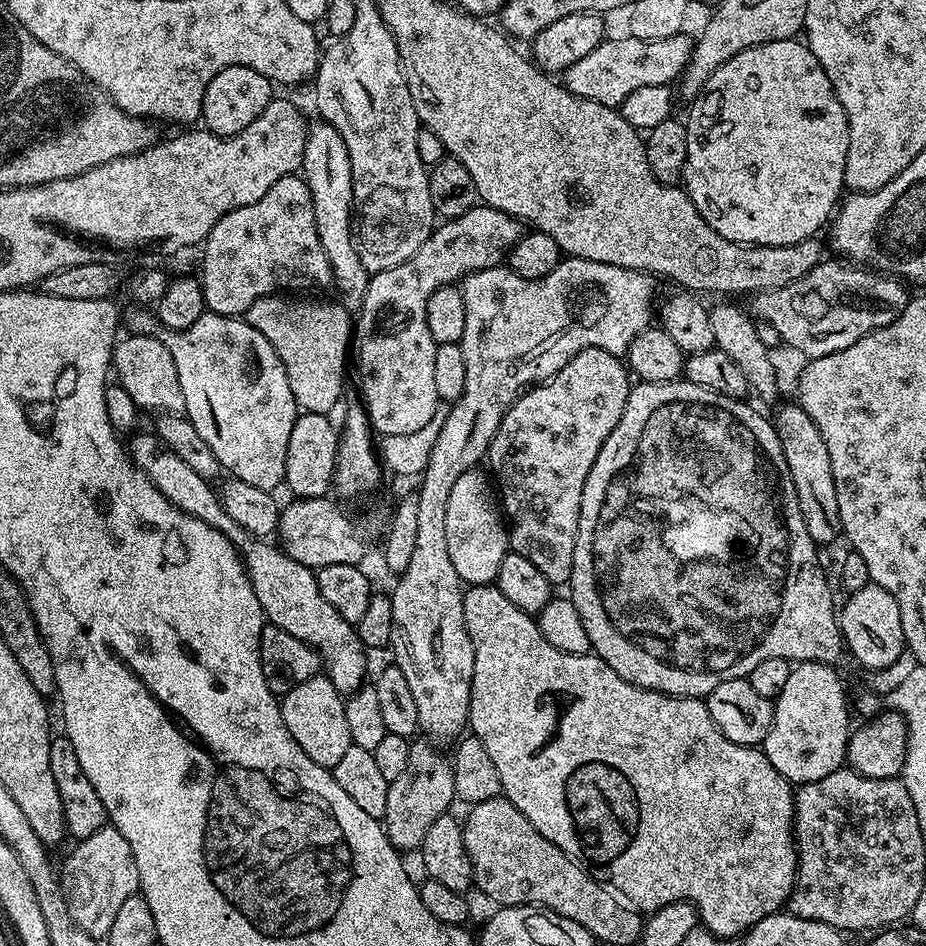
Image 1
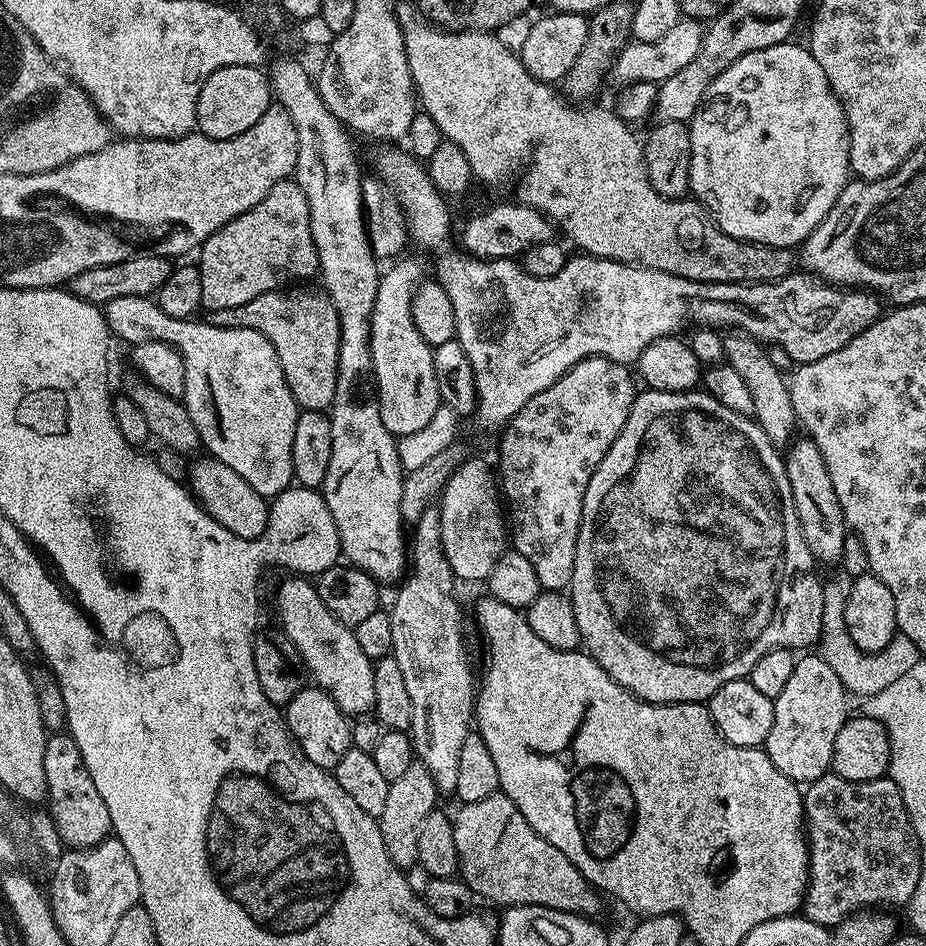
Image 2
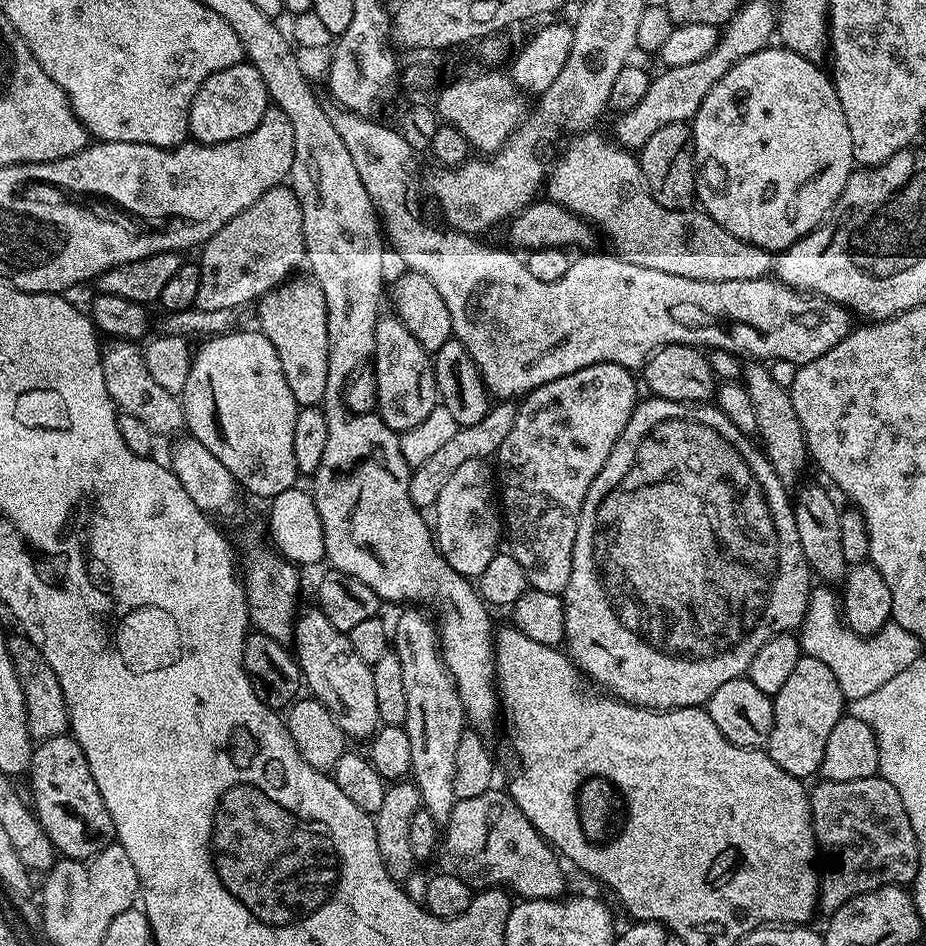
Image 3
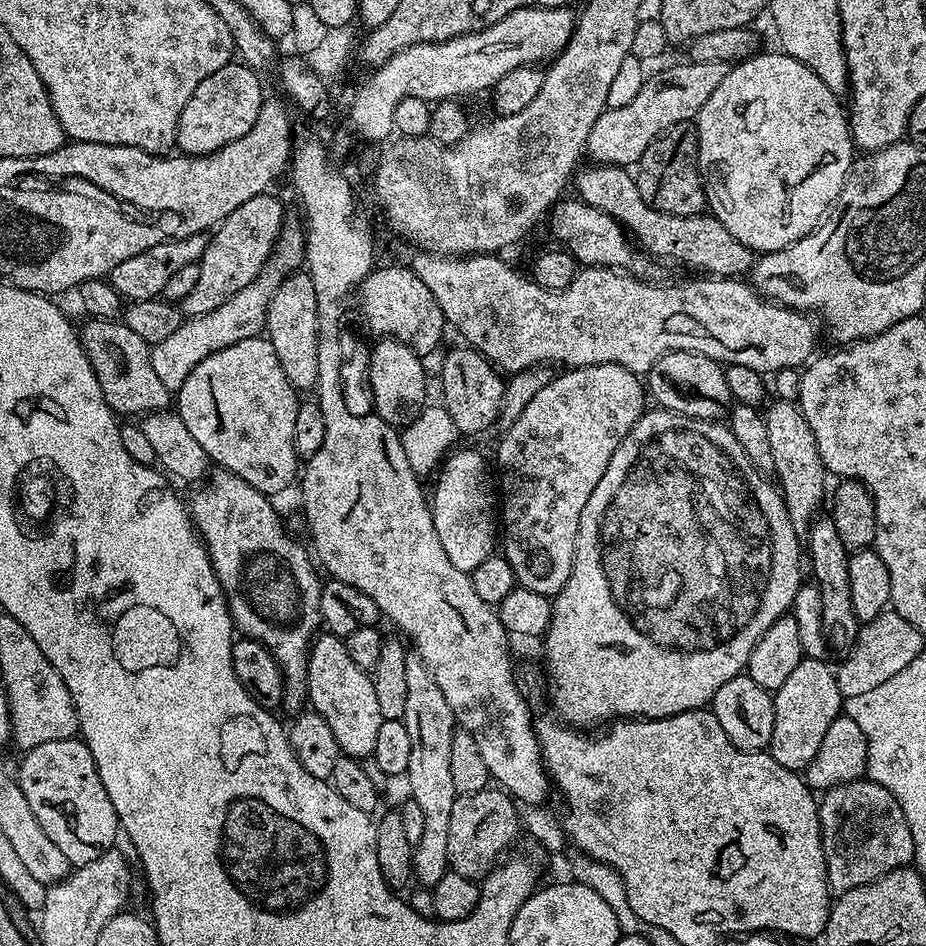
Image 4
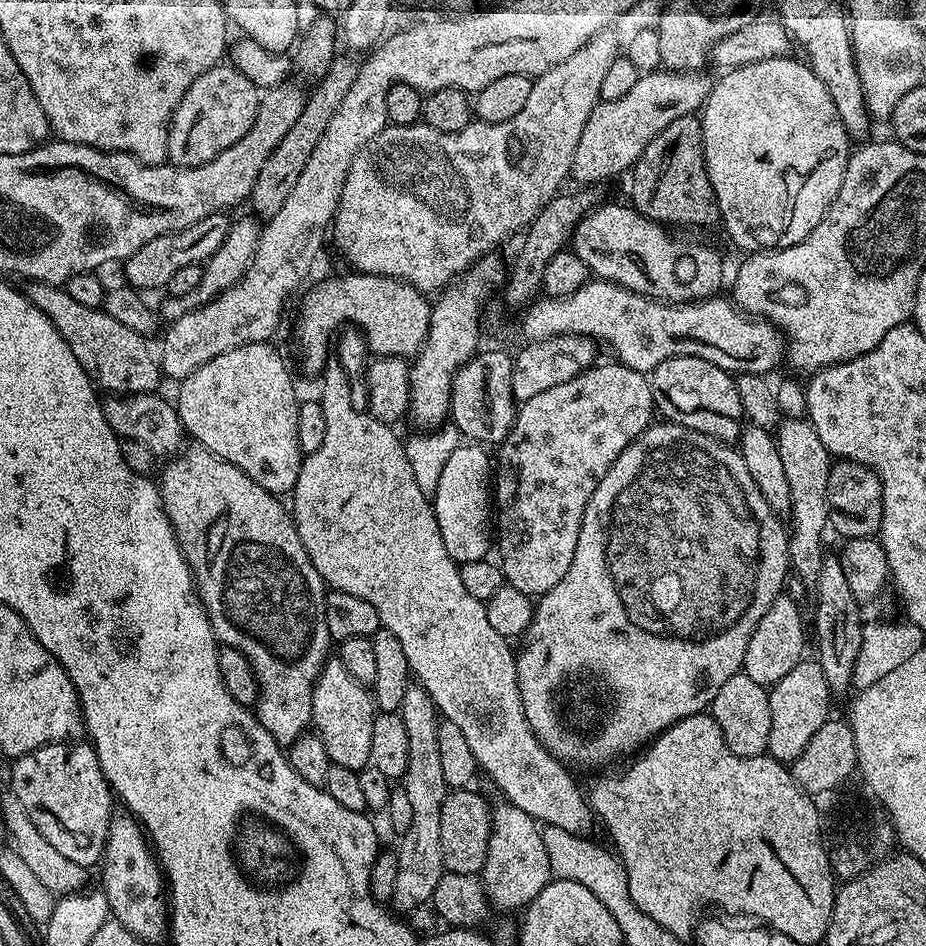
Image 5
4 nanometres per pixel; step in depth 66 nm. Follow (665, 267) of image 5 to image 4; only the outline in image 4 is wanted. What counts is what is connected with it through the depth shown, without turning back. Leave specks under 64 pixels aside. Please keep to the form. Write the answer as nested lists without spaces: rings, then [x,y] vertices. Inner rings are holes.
[[[579,198],[561,199],[552,205],[546,216],[548,232],[553,236],[557,245],[563,246],[572,253],[577,265],[593,268],[615,268],[630,272],[641,278],[649,275],[647,264],[649,257],[638,250],[637,245],[630,239],[629,233],[610,214],[590,206]]]

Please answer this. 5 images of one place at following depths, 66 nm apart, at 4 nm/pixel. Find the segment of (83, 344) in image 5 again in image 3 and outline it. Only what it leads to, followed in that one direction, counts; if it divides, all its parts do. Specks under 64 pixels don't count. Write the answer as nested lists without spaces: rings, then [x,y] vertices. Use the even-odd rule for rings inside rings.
[[[112,338],[103,345],[102,374],[106,374],[106,390],[120,412],[138,418],[150,426],[153,437],[172,436],[185,431],[184,405],[180,396],[170,394],[159,382],[154,382],[150,370],[146,370],[146,358],[139,343]],[[176,432],[176,433],[175,433]]]

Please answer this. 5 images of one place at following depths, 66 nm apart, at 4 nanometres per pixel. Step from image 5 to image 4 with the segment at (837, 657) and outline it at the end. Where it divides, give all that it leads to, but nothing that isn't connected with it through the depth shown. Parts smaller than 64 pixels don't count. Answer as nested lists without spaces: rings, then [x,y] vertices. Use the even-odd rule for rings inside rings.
[[[824,514],[812,521],[806,533],[806,560],[812,563],[811,579],[821,592],[822,634],[827,647],[837,648],[840,654],[852,647],[862,625],[854,614],[854,602],[850,599],[849,555],[850,549],[842,542],[842,538],[838,538],[838,526],[834,526],[831,515]]]

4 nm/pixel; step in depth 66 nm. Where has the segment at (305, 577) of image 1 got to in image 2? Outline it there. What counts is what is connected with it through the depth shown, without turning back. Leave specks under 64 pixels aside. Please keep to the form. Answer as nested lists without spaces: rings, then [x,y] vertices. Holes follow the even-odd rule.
[[[289,575],[289,580],[284,580],[276,588],[276,616],[280,619],[279,631],[283,632],[290,642],[302,654],[302,662],[308,667],[311,683],[321,688],[338,706],[344,715],[349,718],[364,718],[374,709],[374,661],[362,654],[362,646],[358,646],[358,638],[353,629],[347,628],[330,610],[326,610],[326,602],[318,598],[318,590],[311,579],[303,575]]]

